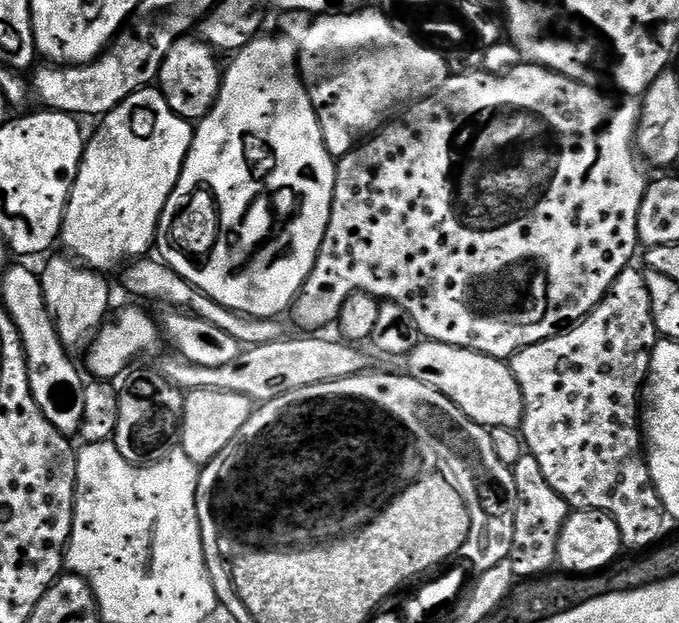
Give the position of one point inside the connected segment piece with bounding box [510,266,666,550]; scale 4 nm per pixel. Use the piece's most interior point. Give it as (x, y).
(582, 388)

